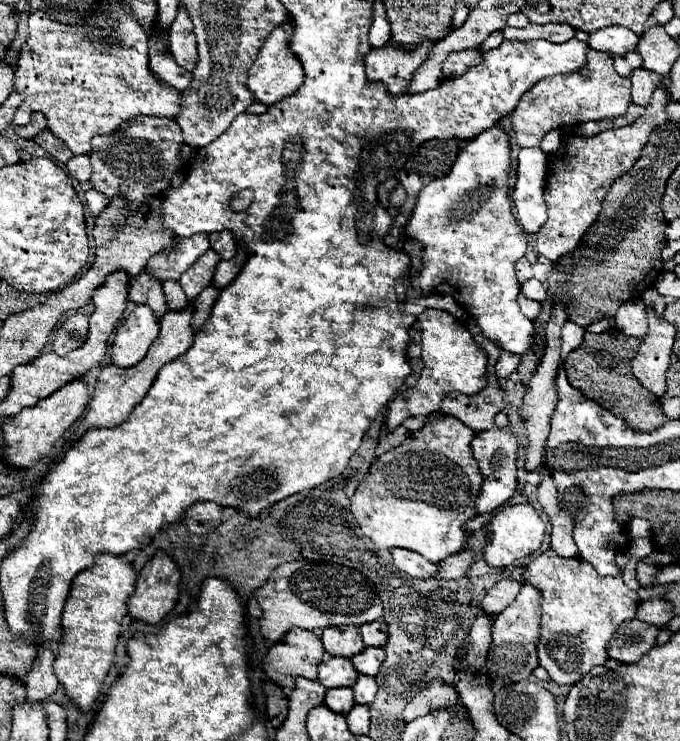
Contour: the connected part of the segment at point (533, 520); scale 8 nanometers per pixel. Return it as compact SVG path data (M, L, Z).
M530 504L506 506L490 520L490 524L486 528L490 532L490 544L484 548L484 560L496 568L508 566L518 558L526 558L526 556L534 554L536 550L540 550L542 538L544 538L544 522L542 522L540 514L536 512L536 508Z

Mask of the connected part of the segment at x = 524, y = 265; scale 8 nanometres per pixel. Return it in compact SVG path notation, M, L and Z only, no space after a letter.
M525 257L521 258L516 263L515 270L516 270L516 277L518 279L518 282L520 282L520 284L524 284L526 280L530 280L530 278L533 277L532 266Z

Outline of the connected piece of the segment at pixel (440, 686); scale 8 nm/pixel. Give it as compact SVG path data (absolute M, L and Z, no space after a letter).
M430 680L428 688L422 688L406 706L404 710L404 720L410 722L418 716L424 716L436 708L452 706L458 702L458 692L454 686L446 684L444 680Z

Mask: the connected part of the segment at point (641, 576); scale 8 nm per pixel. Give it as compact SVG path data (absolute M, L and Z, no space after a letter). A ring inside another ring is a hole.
M640 562L640 564L636 566L636 580L638 580L644 588L656 584L656 574L658 574L658 568L656 568L656 566L650 566L650 564L644 564L644 562Z

